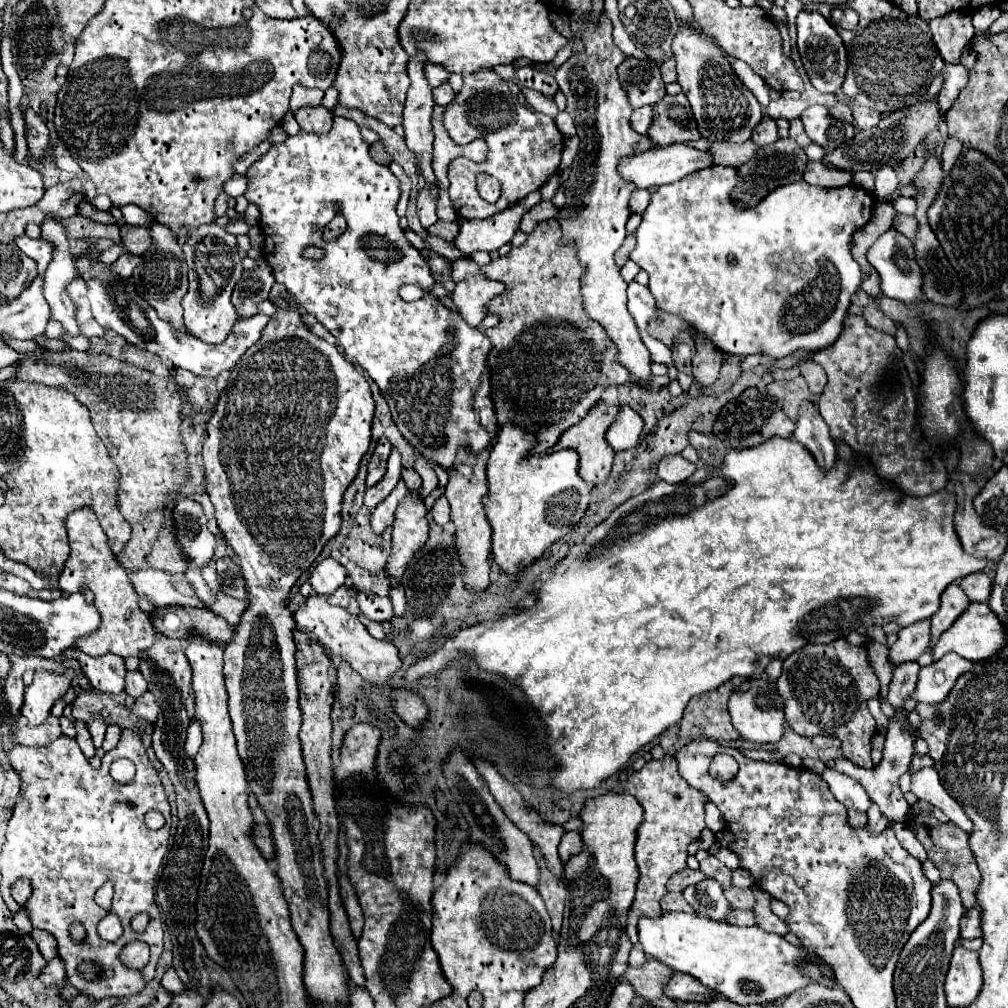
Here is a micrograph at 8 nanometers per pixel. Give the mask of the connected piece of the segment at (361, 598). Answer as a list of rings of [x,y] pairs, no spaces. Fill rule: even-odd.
[[[357,592],[357,602],[359,602],[361,612],[375,622],[385,622],[385,620],[393,618],[393,606],[391,606],[389,598],[385,598],[385,596]]]

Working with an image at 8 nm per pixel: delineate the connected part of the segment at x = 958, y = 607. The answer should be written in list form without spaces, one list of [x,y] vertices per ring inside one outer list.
[[[955,582],[949,584],[941,594],[939,610],[935,612],[935,616],[931,616],[931,640],[945,632],[957,620],[957,616],[963,612],[967,604],[969,604],[967,594]]]

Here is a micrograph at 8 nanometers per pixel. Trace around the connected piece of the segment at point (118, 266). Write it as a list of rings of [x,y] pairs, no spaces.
[[[126,252],[113,263],[113,270],[115,270],[119,276],[129,278],[132,276],[133,269],[139,265],[139,263],[141,263],[141,257]]]

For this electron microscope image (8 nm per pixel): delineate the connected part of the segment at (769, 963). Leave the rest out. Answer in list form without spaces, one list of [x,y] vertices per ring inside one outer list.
[[[665,912],[657,918],[641,916],[637,924],[641,948],[647,956],[659,960],[673,972],[695,976],[701,984],[715,988],[737,1004],[765,1004],[807,986],[809,982],[833,984],[819,972],[817,964],[797,968],[803,950],[789,944],[783,936],[761,930],[759,926],[739,928],[727,922],[715,922],[697,914]]]

